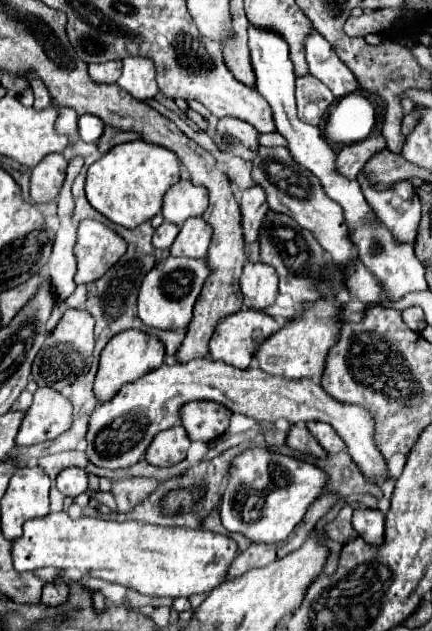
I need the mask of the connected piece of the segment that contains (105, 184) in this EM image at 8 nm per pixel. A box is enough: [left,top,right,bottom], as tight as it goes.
[85,139,181,227]

